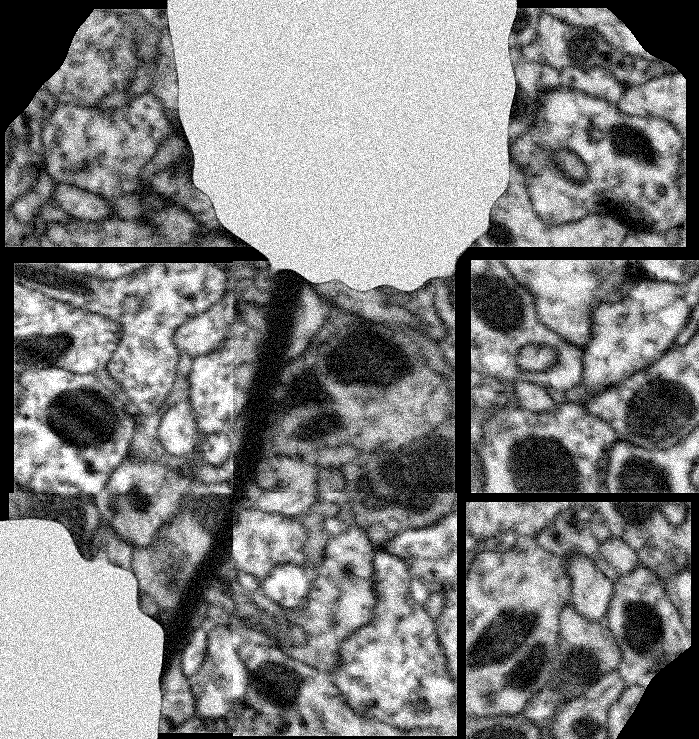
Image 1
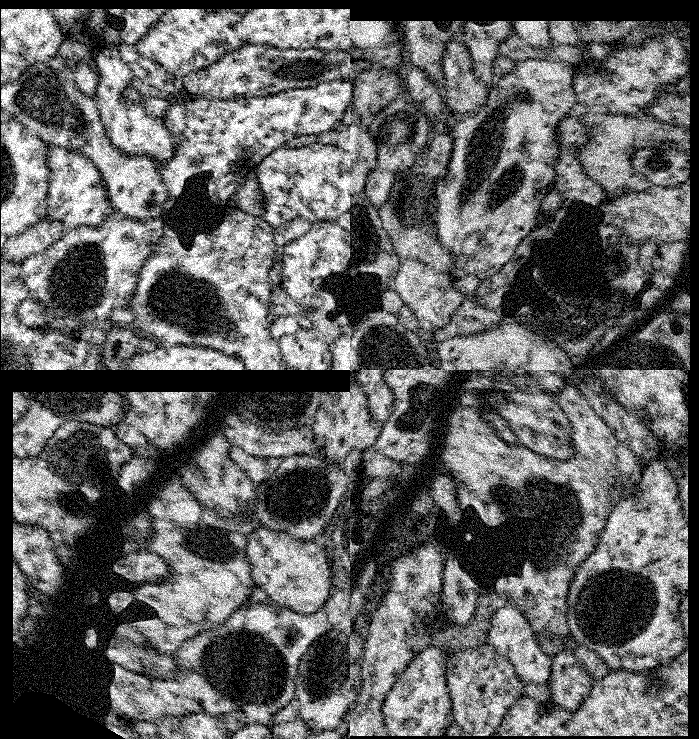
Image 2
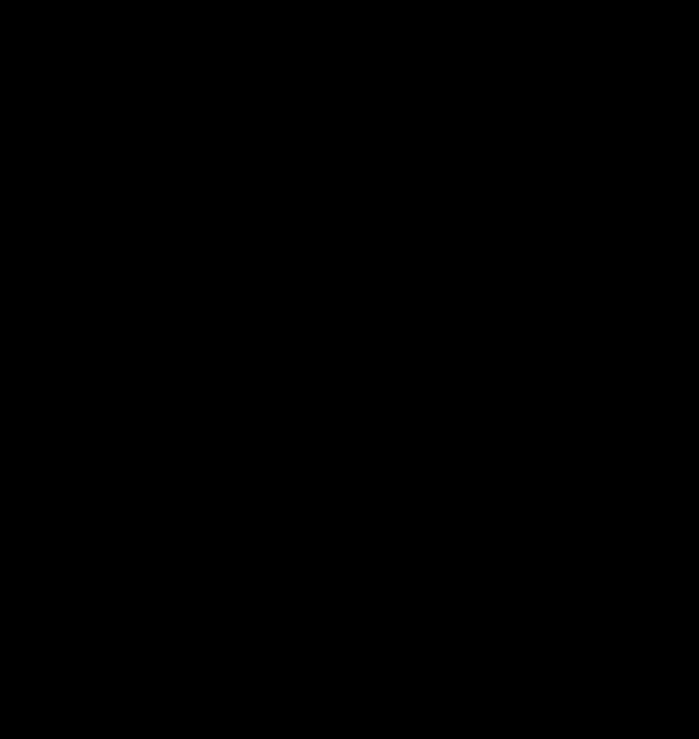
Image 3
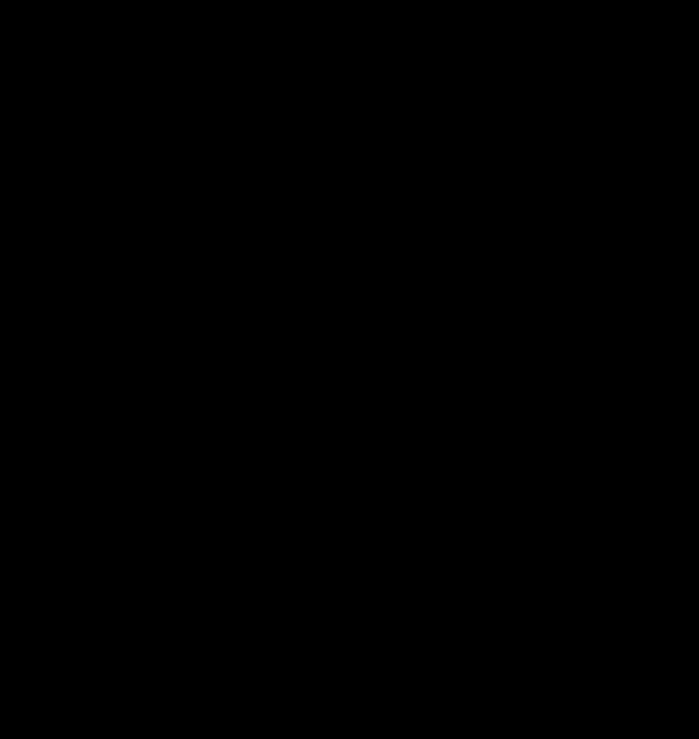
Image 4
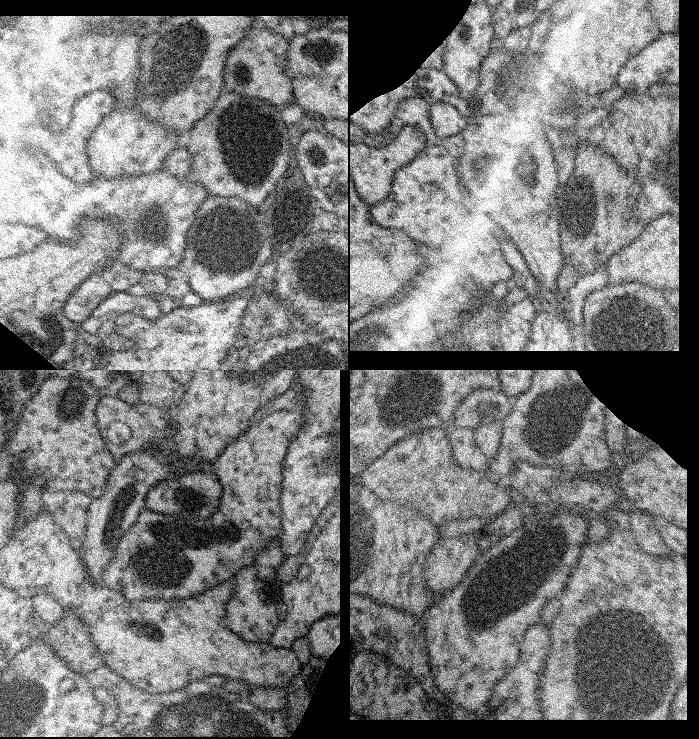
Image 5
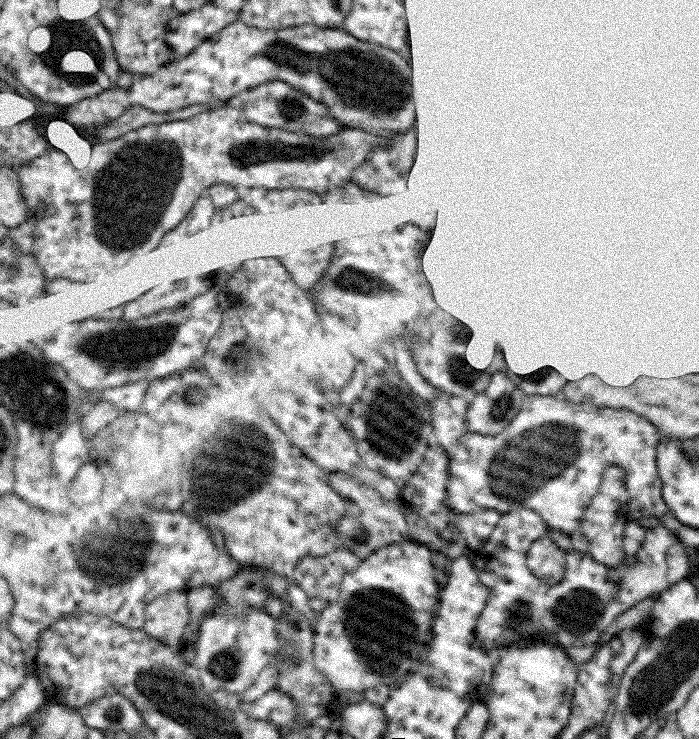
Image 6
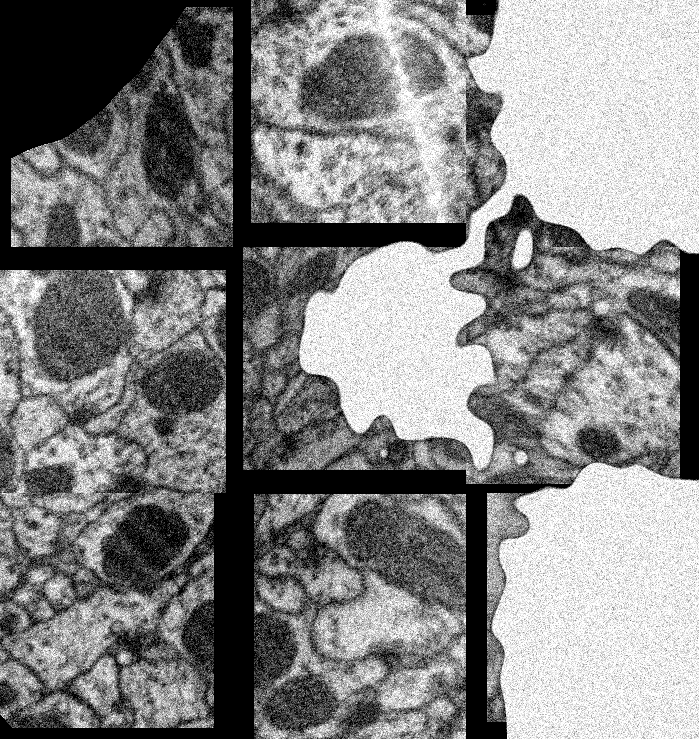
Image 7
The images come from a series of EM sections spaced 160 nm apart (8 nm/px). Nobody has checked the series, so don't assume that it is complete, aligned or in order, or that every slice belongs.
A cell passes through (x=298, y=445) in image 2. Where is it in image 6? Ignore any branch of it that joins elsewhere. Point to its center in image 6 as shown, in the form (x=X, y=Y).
(x=387, y=610)

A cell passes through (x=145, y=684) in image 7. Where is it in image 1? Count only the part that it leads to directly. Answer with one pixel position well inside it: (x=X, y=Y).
(x=695, y=382)

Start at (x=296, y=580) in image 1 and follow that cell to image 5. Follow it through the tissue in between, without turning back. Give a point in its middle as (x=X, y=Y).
(x=402, y=383)

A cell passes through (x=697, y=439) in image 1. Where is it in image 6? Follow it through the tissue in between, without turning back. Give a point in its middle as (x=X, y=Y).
(x=458, y=675)

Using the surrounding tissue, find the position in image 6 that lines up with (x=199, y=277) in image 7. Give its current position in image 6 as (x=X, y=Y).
(x=135, y=406)

